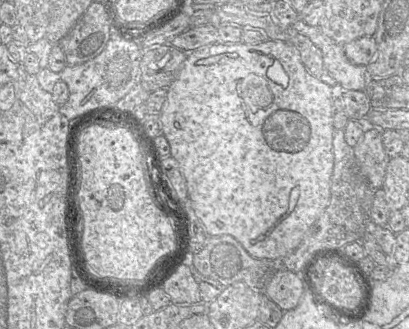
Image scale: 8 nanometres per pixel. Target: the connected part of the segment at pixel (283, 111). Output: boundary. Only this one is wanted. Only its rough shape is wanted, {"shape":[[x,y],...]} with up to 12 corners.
{"shape":[[289,42],[190,53],[162,134],[210,237],[295,250],[338,90]]}

